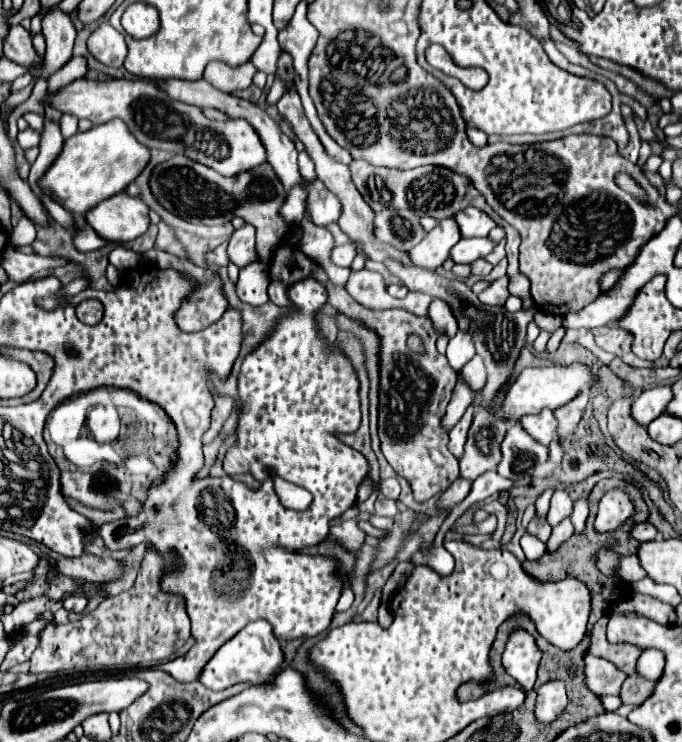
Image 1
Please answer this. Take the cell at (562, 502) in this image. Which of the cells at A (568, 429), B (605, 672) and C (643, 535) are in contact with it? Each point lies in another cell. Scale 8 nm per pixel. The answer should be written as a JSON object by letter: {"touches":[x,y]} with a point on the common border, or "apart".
{"A":"apart","B":"apart","C":"apart"}

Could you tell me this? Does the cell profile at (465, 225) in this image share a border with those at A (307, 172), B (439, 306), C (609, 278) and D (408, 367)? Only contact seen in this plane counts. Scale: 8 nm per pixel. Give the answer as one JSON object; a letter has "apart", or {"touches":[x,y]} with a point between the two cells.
{"A":"apart","B":"apart","C":"apart","D":"apart"}

